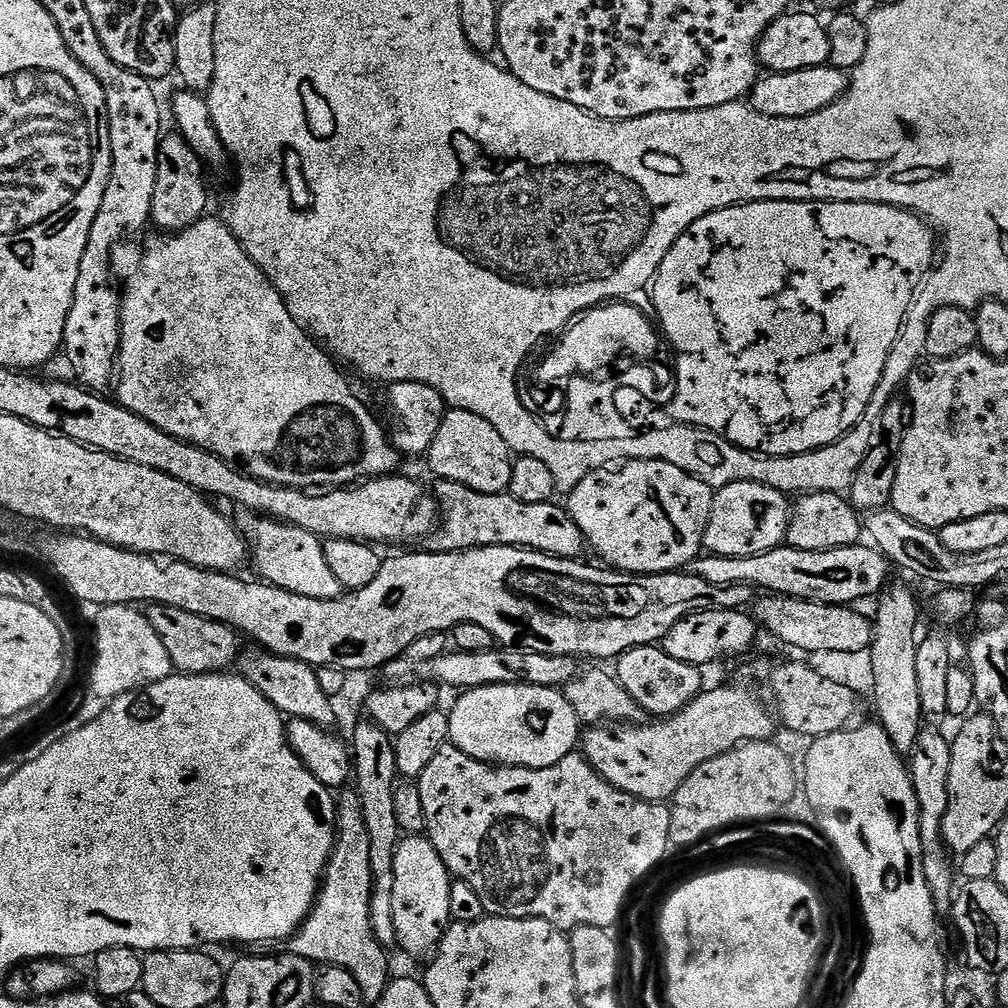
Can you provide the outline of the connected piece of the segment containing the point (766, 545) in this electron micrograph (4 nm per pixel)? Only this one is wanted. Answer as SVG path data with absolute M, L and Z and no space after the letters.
M753 480L715 489L704 548L714 556L757 556L781 547L788 539L790 500L785 493Z

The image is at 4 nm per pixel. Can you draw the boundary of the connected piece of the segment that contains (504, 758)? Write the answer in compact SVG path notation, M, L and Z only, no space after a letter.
M491 684L461 691L457 696L460 697L456 705L448 712L448 739L455 748L475 760L509 768L545 768L562 762L562 758L577 751L581 743L580 719L574 714L574 706L566 702L563 691L533 684Z

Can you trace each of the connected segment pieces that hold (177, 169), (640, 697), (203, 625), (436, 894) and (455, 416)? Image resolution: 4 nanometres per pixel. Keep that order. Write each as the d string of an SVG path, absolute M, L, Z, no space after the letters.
M179 134L165 135L161 139L160 149L158 150L158 182L155 186L151 218L151 223L160 227L157 229L168 234L175 234L189 228L191 224L196 224L199 220L205 219L207 212L204 211L208 208L208 184L204 181L204 171L206 171L204 161L198 158L198 154L194 154L194 150L185 142L183 136Z
M644 644L640 648L629 648L618 657L615 664L614 675L622 682L622 686L626 686L626 694L630 694L630 698L634 698L634 702L638 702L638 706L642 706L645 714L652 718L667 718L675 712L682 711L706 688L706 683L704 684L703 678L700 677L701 669L697 665L678 662L678 658L670 658L670 654L666 654L660 646Z
M165 604L147 605L146 615L150 626L158 630L158 638L162 638L162 643L165 644L172 659L173 669L177 673L223 672L231 669L233 667L231 664L235 660L237 663L241 655L241 637L235 628L207 620L198 614L190 614L186 610L178 610L178 606L166 606Z
M408 834L401 839L394 854L394 930L396 944L406 955L427 957L440 945L445 930L453 923L450 914L453 879L427 835Z
M461 408L445 411L442 426L438 426L438 434L434 434L434 442L426 453L426 461L436 478L461 484L482 494L508 492L513 459L512 449L502 434L498 434L498 430L486 422L486 418L478 418L478 414Z

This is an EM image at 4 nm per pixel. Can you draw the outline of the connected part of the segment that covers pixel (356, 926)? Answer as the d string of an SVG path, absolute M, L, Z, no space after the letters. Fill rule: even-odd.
M352 794L338 804L336 817L336 845L332 847L332 857L324 868L324 878L320 881L320 894L316 897L316 905L312 913L304 919L295 936L287 941L287 951L304 960L312 961L316 966L331 966L350 970L362 986L365 1005L374 1006L386 994L390 973L388 973L388 952L376 940L374 930L370 926L370 898L372 897L372 871L370 870L370 834L367 833L366 818L362 812L359 795Z

